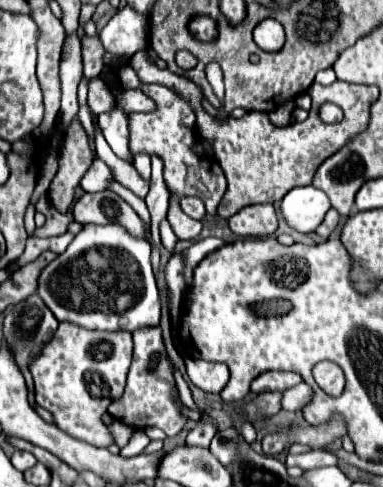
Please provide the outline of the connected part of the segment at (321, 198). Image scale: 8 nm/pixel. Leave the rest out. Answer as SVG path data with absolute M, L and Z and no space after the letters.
M313 186L293 188L279 204L283 220L297 232L313 232L321 224L329 208L329 198Z

